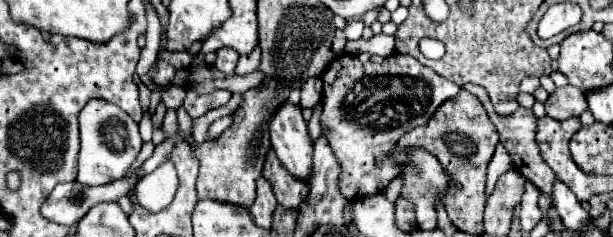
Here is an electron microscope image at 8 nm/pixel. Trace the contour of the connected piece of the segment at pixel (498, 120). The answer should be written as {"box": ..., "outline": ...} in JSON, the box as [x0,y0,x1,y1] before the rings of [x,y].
{"box":[464,83,556,195],"outline":[[[466,83],[464,89],[470,91],[470,93],[474,93],[474,95],[482,101],[488,117],[492,119],[492,123],[496,125],[496,129],[498,129],[498,133],[500,133],[500,143],[502,143],[502,145],[508,149],[508,153],[512,155],[514,167],[516,167],[530,183],[534,183],[534,185],[538,187],[538,191],[542,191],[542,193],[546,193],[546,195],[552,195],[552,185],[554,185],[556,175],[554,175],[554,171],[546,165],[546,161],[540,157],[540,149],[538,149],[536,139],[534,139],[534,135],[536,135],[536,117],[534,117],[534,113],[532,113],[530,109],[520,107],[520,109],[514,111],[512,115],[502,117],[502,115],[498,115],[498,113],[494,111],[494,107],[492,107],[492,103],[490,103],[488,93],[486,93],[484,87],[474,85],[474,83]]]}

